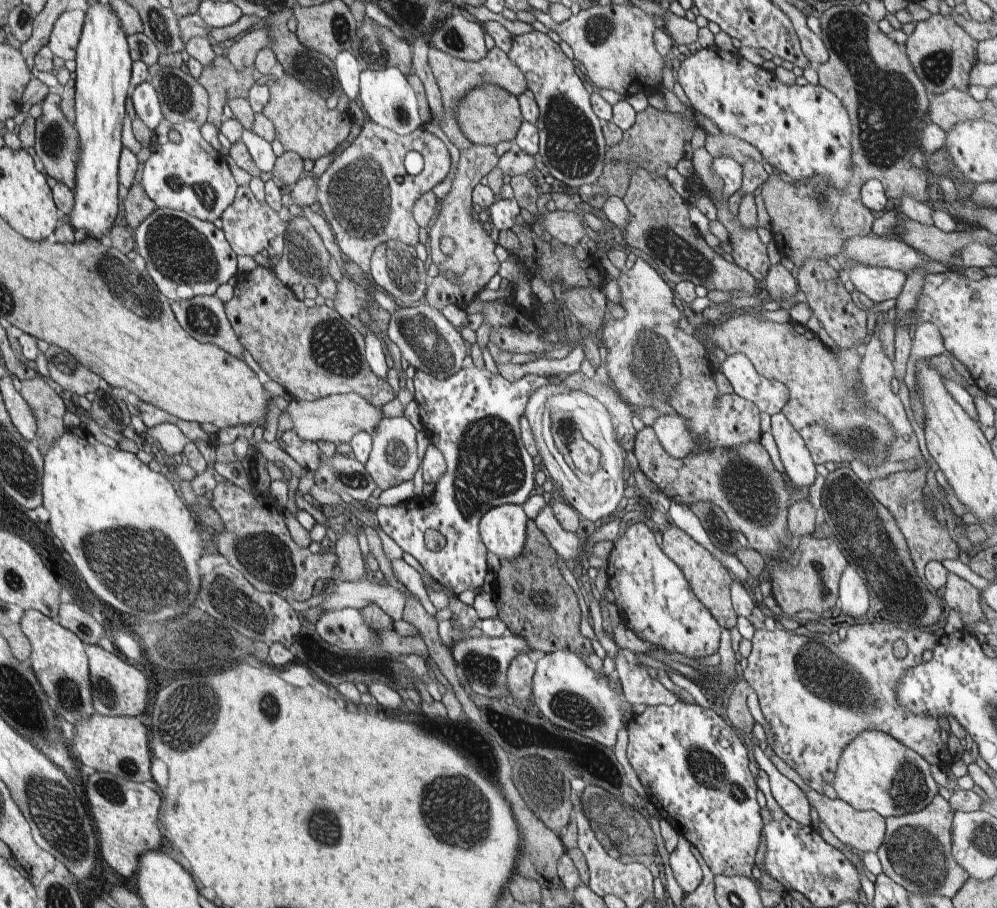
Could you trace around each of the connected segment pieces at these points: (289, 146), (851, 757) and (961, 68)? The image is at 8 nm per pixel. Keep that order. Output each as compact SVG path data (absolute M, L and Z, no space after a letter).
M284 74L283 78L270 81L269 100L264 106L263 114L272 122L276 139L283 151L296 152L303 160L318 160L332 154L344 140L348 140L352 126L356 126L350 112L340 112L328 108L328 98L310 90L304 82L294 78L292 74Z
M864 730L848 742L848 746L844 746L831 786L838 799L856 810L874 810L884 819L920 811L939 792L930 772L930 764L912 748L878 730Z
M934 14L924 22L915 23L916 28L904 45L906 56L912 62L916 76L922 80L929 100L932 100L932 95L944 94L948 90L967 92L970 87L968 74L978 62L978 40L972 38L952 17L953 14Z

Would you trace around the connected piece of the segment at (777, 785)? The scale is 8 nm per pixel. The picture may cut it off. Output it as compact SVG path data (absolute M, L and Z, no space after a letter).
M753 740L751 741L753 745L753 758L756 758L760 769L768 774L771 794L776 802L778 802L780 808L799 824L813 824L811 822L812 816L810 816L812 808L808 800L806 800L804 792L792 780L789 780L778 771L778 768L774 766L765 754L765 749Z

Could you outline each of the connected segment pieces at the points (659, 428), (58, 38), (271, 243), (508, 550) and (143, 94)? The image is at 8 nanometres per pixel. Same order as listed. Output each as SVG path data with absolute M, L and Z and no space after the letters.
M680 414L660 415L654 422L654 430L660 446L663 446L672 458L684 458L696 449L696 442L688 430L688 422Z
M70 10L64 12L54 22L48 48L53 55L62 60L75 60L78 54L79 41L82 37L82 24L86 14L82 10Z
M240 186L236 201L224 210L222 224L222 230L236 254L253 257L262 250L267 250L276 258L280 258L284 250L287 223L284 223L278 212L272 210L266 202L260 203L248 186Z
M504 504L484 514L479 523L481 540L500 560L515 561L524 552L528 524L522 505Z
M146 81L135 84L135 87L135 90L132 90L132 104L136 117L140 118L149 129L154 130L162 120L165 120L158 94L152 84Z

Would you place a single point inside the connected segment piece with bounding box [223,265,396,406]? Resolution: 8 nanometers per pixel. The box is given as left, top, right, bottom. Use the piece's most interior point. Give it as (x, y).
(314, 352)

